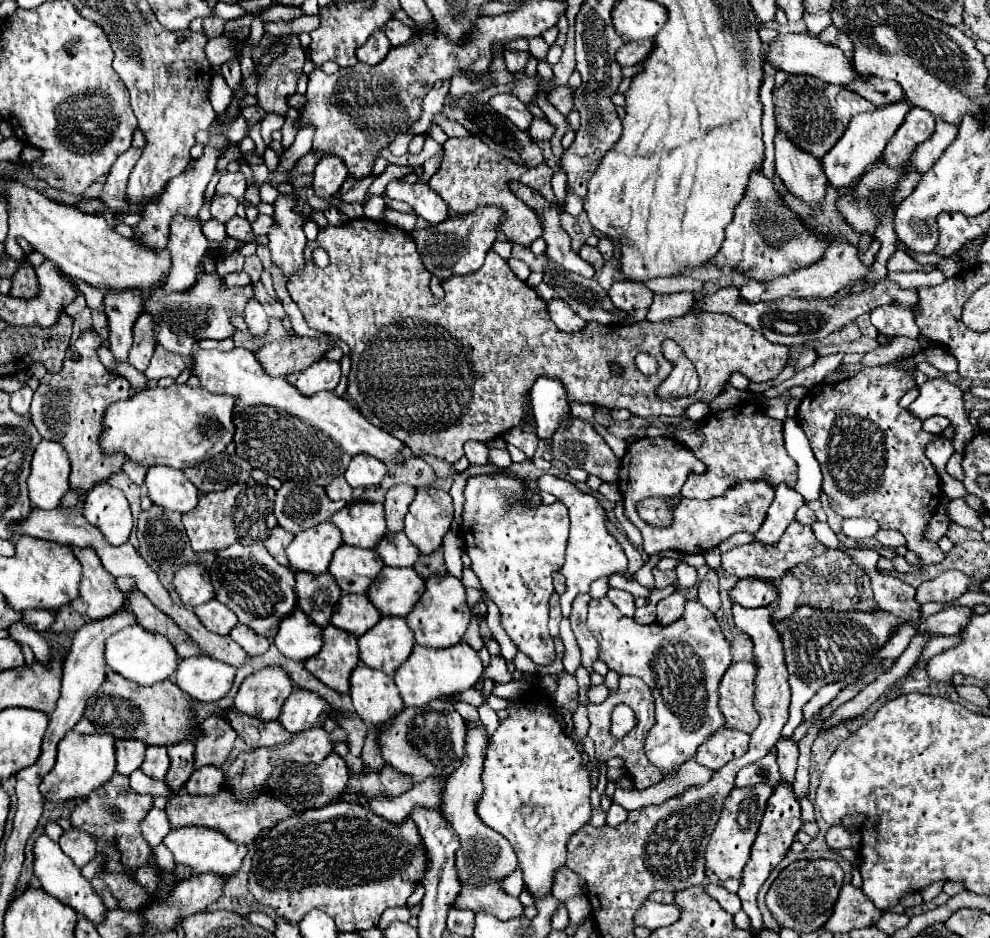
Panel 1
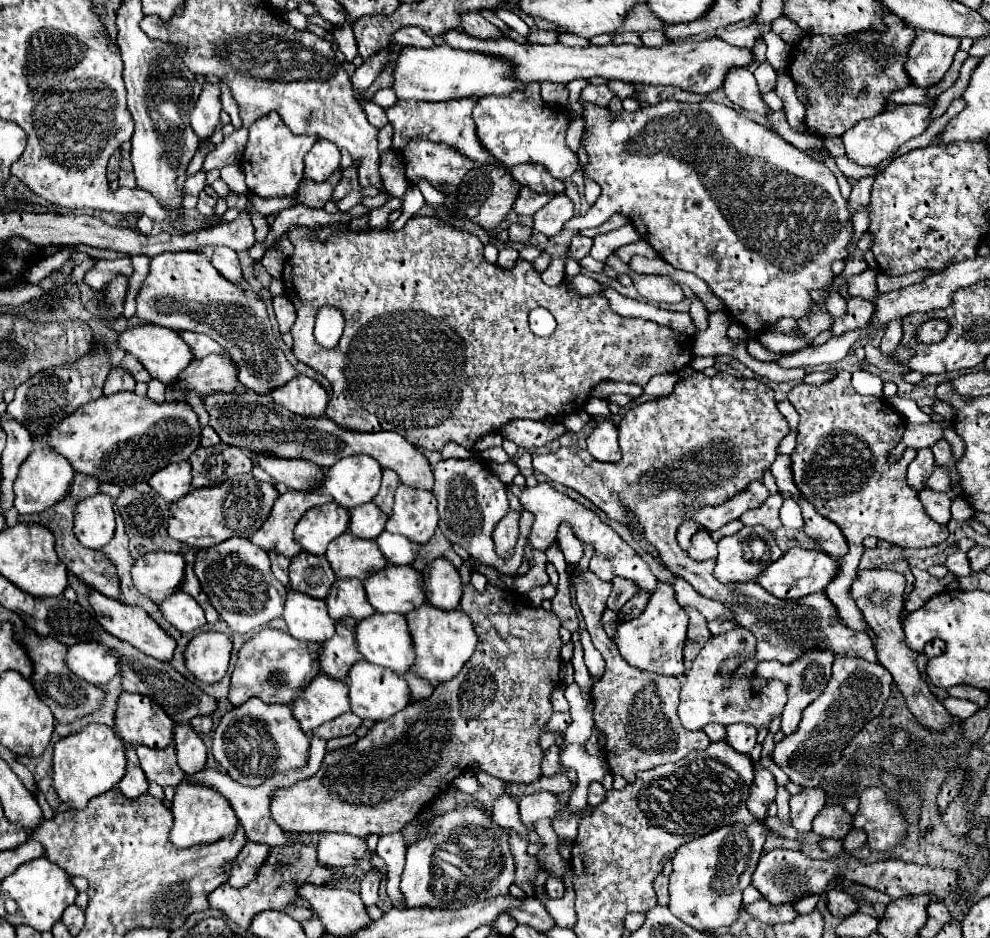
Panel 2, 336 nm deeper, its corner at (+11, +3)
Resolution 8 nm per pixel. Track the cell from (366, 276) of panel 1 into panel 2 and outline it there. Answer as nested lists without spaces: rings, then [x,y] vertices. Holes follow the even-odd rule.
[[[423,216],[423,218],[411,218],[401,230],[363,230],[363,232],[353,232],[345,230],[339,234],[333,234],[325,242],[317,242],[309,238],[309,232],[317,228],[307,228],[307,226],[297,226],[287,232],[289,240],[295,246],[295,254],[285,260],[285,272],[283,272],[283,282],[285,282],[285,296],[293,302],[297,310],[297,322],[291,328],[293,336],[293,354],[299,362],[311,366],[315,372],[323,374],[331,382],[331,400],[327,404],[327,418],[333,420],[339,428],[355,430],[355,432],[379,432],[379,430],[393,430],[399,432],[407,442],[427,448],[427,450],[441,450],[447,442],[457,442],[465,448],[473,448],[475,440],[487,432],[499,432],[509,420],[515,418],[529,418],[529,420],[545,420],[547,416],[567,416],[573,412],[583,410],[587,404],[591,390],[601,384],[603,380],[623,380],[631,384],[645,386],[651,376],[663,374],[663,372],[679,372],[689,360],[691,360],[691,342],[693,338],[681,332],[675,332],[671,328],[665,328],[657,322],[643,320],[643,318],[625,318],[619,316],[617,312],[611,310],[609,300],[601,294],[577,294],[573,292],[565,282],[559,286],[547,286],[539,272],[535,272],[531,262],[517,260],[513,270],[503,270],[497,264],[489,264],[483,258],[483,244],[477,236],[463,232],[447,222],[439,222],[439,218],[433,216]],[[331,304],[337,306],[345,320],[345,332],[341,336],[341,342],[337,348],[327,350],[321,348],[315,338],[313,338],[313,324],[315,324],[315,314],[321,306]],[[543,306],[551,310],[551,314],[557,320],[557,328],[551,336],[547,338],[537,338],[531,328],[529,328],[529,310]]]

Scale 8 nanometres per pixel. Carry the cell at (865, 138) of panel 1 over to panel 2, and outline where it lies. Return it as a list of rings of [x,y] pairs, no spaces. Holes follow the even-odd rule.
[[[931,30],[919,32],[911,44],[909,60],[905,64],[905,70],[909,72],[913,84],[925,88],[937,84],[949,70],[959,44],[959,38],[931,34]]]

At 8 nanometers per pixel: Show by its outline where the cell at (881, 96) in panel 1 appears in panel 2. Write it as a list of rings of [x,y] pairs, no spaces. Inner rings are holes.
[[[769,62],[759,64],[759,66],[753,70],[753,74],[755,74],[755,78],[757,78],[757,84],[759,84],[761,94],[775,90],[775,84],[777,84],[777,72],[775,72],[775,68],[773,68]]]

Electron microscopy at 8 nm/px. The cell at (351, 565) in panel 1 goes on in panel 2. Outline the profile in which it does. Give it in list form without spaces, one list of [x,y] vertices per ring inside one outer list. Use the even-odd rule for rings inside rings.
[[[351,532],[335,538],[325,556],[337,578],[365,580],[387,566],[387,560],[383,558],[375,540],[359,540]]]

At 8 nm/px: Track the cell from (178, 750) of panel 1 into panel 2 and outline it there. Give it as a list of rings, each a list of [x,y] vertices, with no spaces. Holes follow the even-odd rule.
[[[121,692],[117,700],[117,710],[115,710],[115,732],[127,744],[135,742],[149,748],[167,748],[173,742],[173,720],[151,698],[143,694]]]

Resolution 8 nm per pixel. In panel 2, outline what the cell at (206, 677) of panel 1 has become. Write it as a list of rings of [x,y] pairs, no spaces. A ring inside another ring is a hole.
[[[201,632],[193,636],[185,650],[185,664],[189,672],[203,684],[219,682],[229,664],[231,638],[223,632]]]

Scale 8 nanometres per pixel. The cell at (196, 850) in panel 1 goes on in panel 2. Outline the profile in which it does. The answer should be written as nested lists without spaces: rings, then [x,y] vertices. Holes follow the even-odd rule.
[[[183,778],[183,782],[175,788],[171,812],[175,820],[171,828],[171,842],[179,848],[217,842],[233,834],[237,828],[237,816],[231,810],[231,804],[217,790],[211,790],[209,786],[195,786],[195,782],[187,782],[187,778]]]

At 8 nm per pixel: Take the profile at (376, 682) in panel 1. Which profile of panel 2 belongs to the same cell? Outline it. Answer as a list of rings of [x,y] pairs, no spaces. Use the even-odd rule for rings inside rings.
[[[365,660],[351,666],[349,676],[347,676],[347,684],[349,684],[351,712],[355,712],[363,720],[373,720],[373,722],[387,720],[393,714],[397,714],[399,710],[403,710],[411,698],[409,686],[403,676],[399,676],[393,670],[387,670],[383,666],[375,666],[371,662],[365,662]]]

